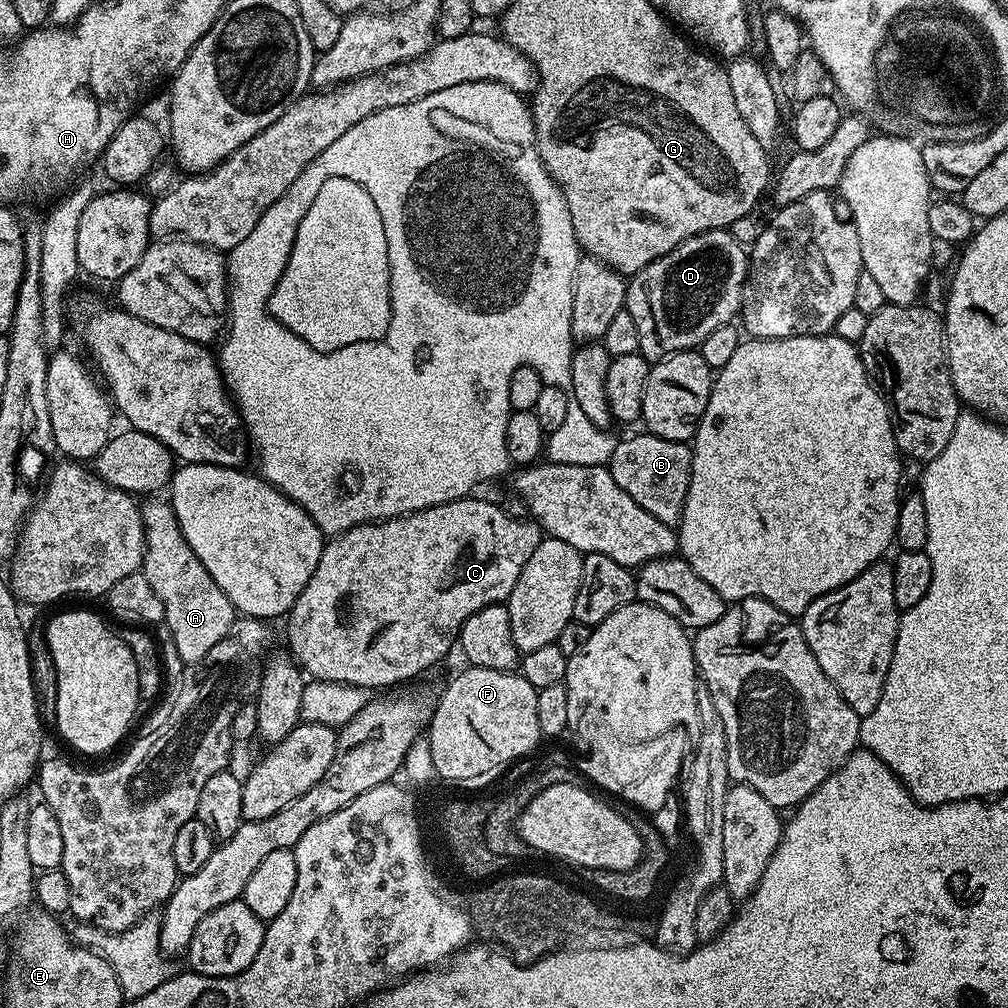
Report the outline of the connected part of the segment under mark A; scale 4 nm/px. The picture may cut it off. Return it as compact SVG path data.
M148 498L143 501L140 517L144 527L144 567L142 569L146 582L150 582L154 594L162 598L164 607L164 624L174 638L174 646L178 646L178 655L185 666L196 664L230 630L230 626L238 618L238 613L230 598L222 594L218 582L210 578L210 570L198 562L194 550L190 550L190 542L182 534L178 526L178 518L174 514L171 503L167 499Z

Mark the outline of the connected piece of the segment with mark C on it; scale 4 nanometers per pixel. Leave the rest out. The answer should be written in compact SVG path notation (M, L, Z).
M465 498L439 504L421 512L411 512L408 516L395 516L393 520L382 520L374 524L360 524L349 532L341 532L339 536L329 539L322 550L322 558L318 558L318 570L310 574L310 582L306 582L306 590L298 594L291 612L287 613L288 644L291 655L298 661L301 669L309 677L330 682L342 682L355 688L373 690L392 690L397 686L404 686L407 680L423 674L427 668L432 668L448 651L453 651L454 645L460 639L460 631L470 618L470 614L478 614L491 604L504 604L510 590L514 590L514 582L518 582L518 574L522 574L522 566L530 562L530 554L538 550L542 539L542 529L539 524L525 518L515 520L509 516L503 507L491 504L488 500Z

